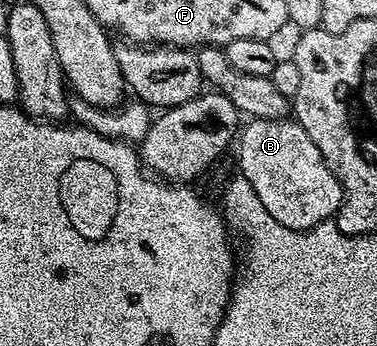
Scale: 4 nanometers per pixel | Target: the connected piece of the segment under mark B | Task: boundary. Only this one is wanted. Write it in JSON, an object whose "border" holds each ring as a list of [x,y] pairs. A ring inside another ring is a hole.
{"border":[[[254,118],[247,125],[238,134],[239,173],[250,180],[254,192],[258,192],[258,200],[262,200],[266,207],[266,212],[270,212],[278,224],[286,224],[286,228],[295,230],[309,230],[320,222],[329,221],[344,203],[344,189],[334,172],[330,172],[326,160],[322,160],[318,144],[306,136],[299,122],[288,118]]]}

